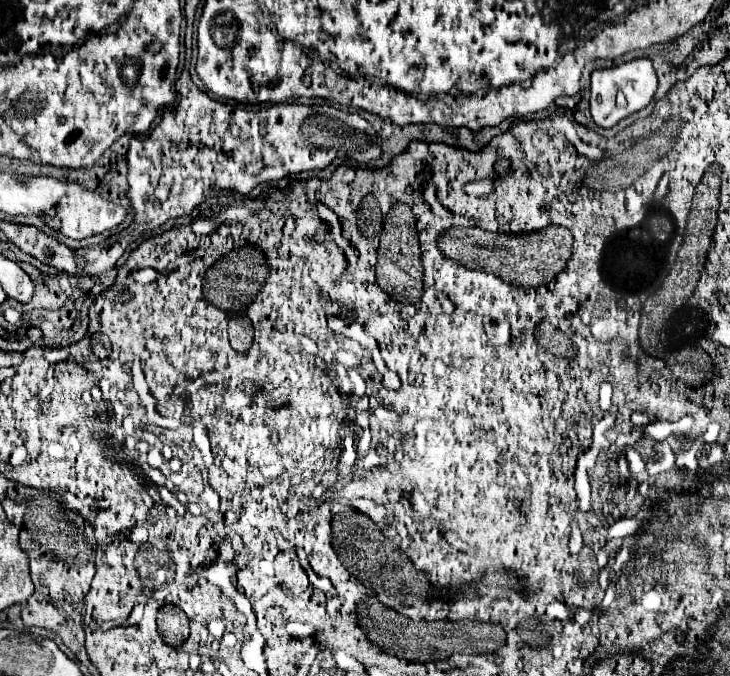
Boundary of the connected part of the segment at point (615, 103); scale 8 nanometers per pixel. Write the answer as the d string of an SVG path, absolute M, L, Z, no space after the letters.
M637 58L613 68L603 68L603 70L593 70L591 74L591 116L593 122L601 128L611 128L615 126L621 118L645 108L657 90L657 76L655 68L649 58Z

